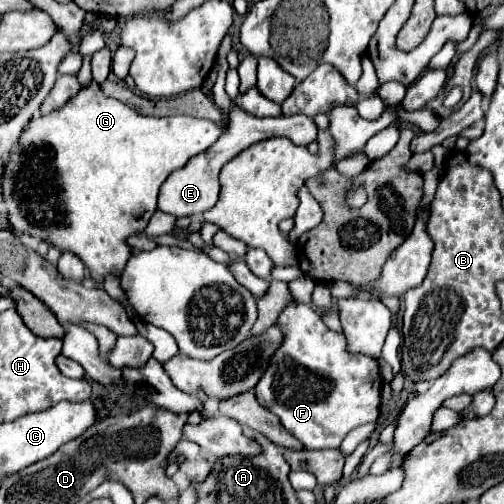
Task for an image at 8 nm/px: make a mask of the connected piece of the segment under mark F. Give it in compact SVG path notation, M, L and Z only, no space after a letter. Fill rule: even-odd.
M298 300L282 310L276 324L282 330L282 344L254 392L296 440L316 450L338 448L350 430L380 416L382 378L376 358L348 352L344 332L330 330L308 304Z

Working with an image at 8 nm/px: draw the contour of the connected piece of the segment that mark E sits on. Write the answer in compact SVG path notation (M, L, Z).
M232 100L228 134L224 134L224 138L218 138L216 144L212 144L210 150L192 158L192 162L188 162L188 166L184 166L184 170L176 170L176 174L172 174L172 178L168 178L168 182L164 182L164 186L160 188L158 208L162 212L174 214L178 218L180 216L202 214L216 204L218 192L220 192L218 174L220 174L222 166L228 160L232 160L236 154L240 154L242 150L246 150L252 144L258 144L258 142L262 142L266 138L274 138L274 136L284 136L284 138L290 138L294 144L308 146L310 142L316 140L316 132L318 132L318 128L316 128L314 120L304 116L304 114L278 116L278 118L252 118L250 114L244 114L244 112L236 110L236 102Z

